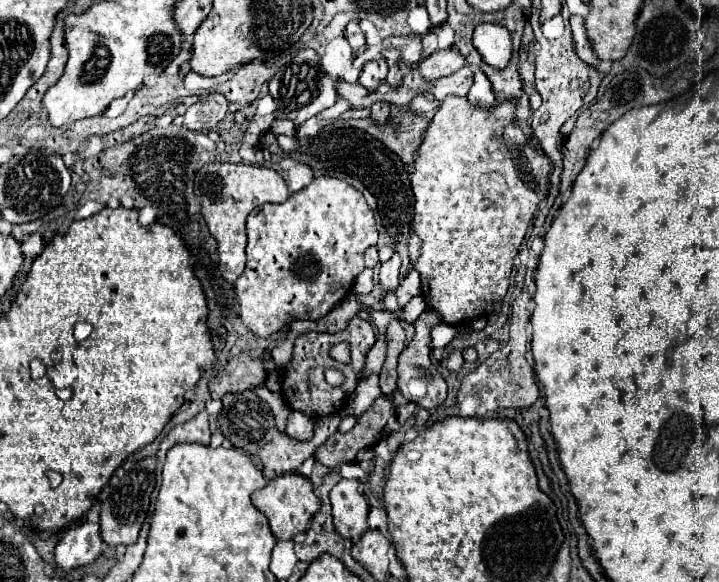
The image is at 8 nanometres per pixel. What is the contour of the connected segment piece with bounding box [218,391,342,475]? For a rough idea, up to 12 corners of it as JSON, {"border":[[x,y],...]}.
{"border":[[252,391],[224,395],[218,415],[234,447],[278,475],[296,471],[338,431],[316,421],[312,441],[276,429]]}

